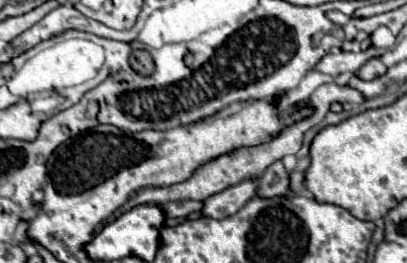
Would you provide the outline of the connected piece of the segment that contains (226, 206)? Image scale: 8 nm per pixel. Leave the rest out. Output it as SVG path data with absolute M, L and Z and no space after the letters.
M253 179L241 181L239 185L233 185L217 195L211 195L209 199L205 199L203 213L213 219L229 217L229 215L237 213L255 195L257 195L257 183Z

